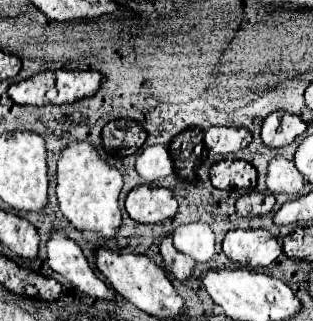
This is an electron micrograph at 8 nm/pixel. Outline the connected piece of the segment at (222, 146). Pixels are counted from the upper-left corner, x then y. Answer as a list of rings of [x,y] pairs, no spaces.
[[[211,126],[205,132],[205,144],[217,154],[233,154],[251,144],[251,132],[235,126]]]

